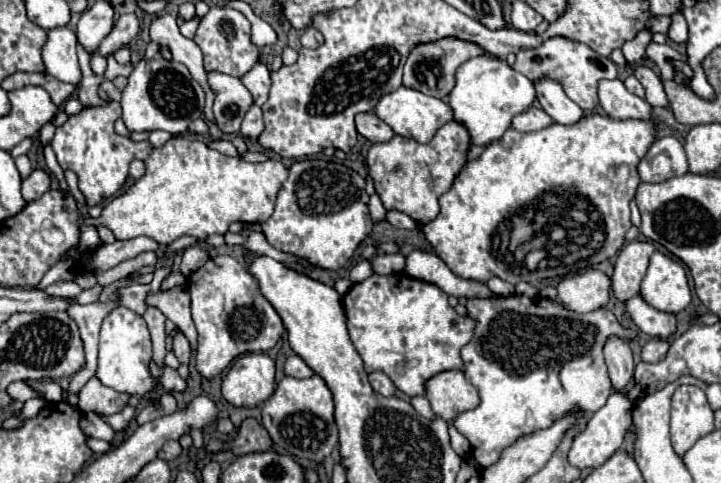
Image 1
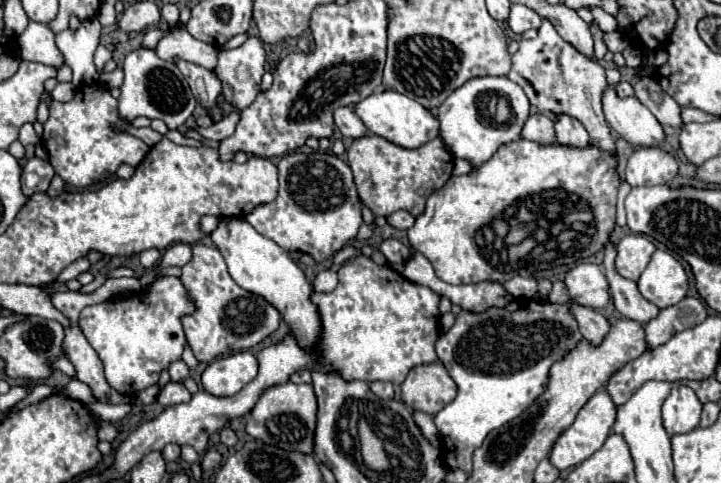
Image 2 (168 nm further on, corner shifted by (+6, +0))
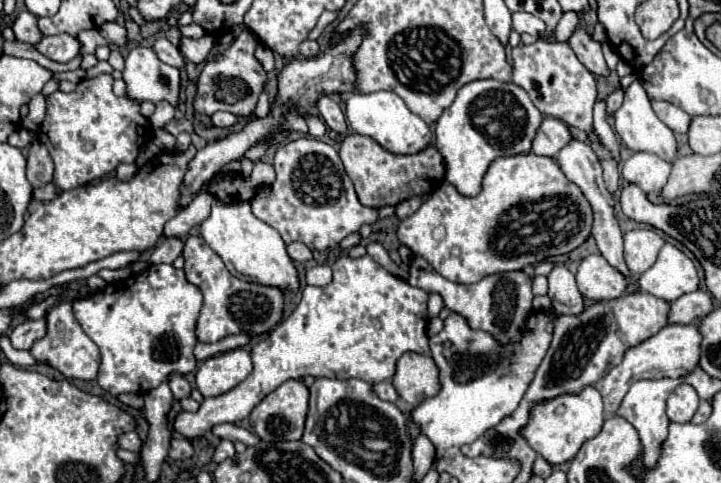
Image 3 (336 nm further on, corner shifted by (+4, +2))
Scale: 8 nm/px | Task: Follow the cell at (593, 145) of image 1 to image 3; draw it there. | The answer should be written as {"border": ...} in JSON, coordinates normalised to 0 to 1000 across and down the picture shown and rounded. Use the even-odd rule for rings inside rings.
{"border":[[[735,315],[724,323],[688,327],[671,364],[669,398],[657,410],[638,406],[624,381],[610,381],[580,439],[555,455],[549,489],[574,526],[594,538],[594,547],[616,576],[638,588],[655,588],[680,567],[724,559],[757,534],[788,526],[818,489],[818,476],[821,431],[804,389],[785,373],[782,356],[766,327]]]}

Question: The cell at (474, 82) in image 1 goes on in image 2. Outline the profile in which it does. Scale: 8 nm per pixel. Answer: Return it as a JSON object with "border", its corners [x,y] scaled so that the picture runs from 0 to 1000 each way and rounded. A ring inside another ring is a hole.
{"border":[[[663,157],[652,161],[646,174],[632,182],[610,219],[607,219],[607,248],[610,248],[610,286],[630,319],[630,327],[646,327],[655,344],[666,344],[682,327],[682,319],[705,294],[721,290],[721,269],[730,244],[735,240],[735,211],[727,186],[702,157]],[[693,203],[705,207],[710,228],[710,244],[699,257],[688,253],[688,215]]]}

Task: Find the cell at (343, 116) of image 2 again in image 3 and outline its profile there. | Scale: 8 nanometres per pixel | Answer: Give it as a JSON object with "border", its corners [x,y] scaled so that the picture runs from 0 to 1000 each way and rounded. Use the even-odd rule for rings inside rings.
{"border":[[[444,199],[444,207],[441,207],[441,232],[444,232],[447,248],[452,253],[452,261],[460,265],[463,273],[480,273],[480,269],[483,269],[477,232],[472,228],[469,211],[463,211],[460,203]]]}

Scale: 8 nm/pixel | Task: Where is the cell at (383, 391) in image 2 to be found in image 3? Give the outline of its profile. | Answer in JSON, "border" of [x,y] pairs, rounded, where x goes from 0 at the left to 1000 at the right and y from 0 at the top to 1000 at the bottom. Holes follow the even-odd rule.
{"border":[[[524,791],[519,795],[519,812],[527,828],[538,828],[538,832],[549,832],[552,828],[552,812],[546,807],[546,799],[541,791]]]}

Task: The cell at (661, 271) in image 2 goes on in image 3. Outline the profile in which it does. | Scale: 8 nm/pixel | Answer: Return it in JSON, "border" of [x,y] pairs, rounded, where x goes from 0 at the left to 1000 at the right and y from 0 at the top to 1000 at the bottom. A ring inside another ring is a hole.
{"border":[[[921,505],[910,547],[885,576],[885,588],[890,605],[932,625],[946,609],[968,600],[971,576],[963,542],[946,518]]]}

